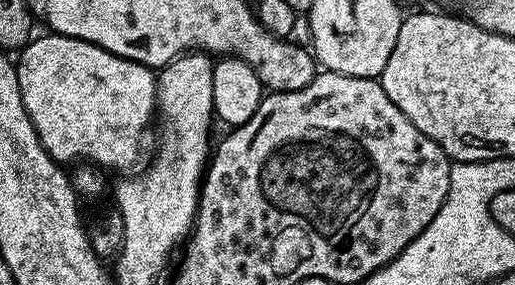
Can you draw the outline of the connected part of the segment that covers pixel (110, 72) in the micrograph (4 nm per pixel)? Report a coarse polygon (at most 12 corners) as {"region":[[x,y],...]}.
{"region":[[43,32],[18,51],[54,162],[130,171],[152,67]]}

